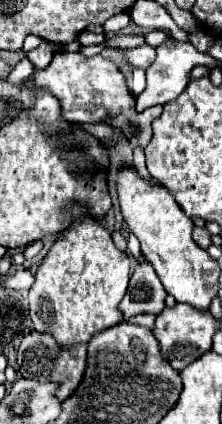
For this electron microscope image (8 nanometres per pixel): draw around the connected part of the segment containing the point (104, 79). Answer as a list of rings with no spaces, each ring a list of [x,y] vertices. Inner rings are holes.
[[[63,52],[55,54],[53,62],[45,70],[35,70],[35,74],[27,80],[33,86],[51,90],[63,106],[63,116],[67,116],[71,122],[89,122],[89,124],[111,124],[117,130],[123,130],[125,138],[131,142],[133,148],[141,146],[145,148],[153,136],[151,132],[151,122],[161,114],[159,108],[147,108],[143,114],[135,112],[135,96],[131,94],[125,76],[121,70],[101,54],[93,58],[85,58],[79,52]],[[95,110],[95,112],[93,112]],[[115,116],[125,116],[129,120],[127,126],[115,126]]]

